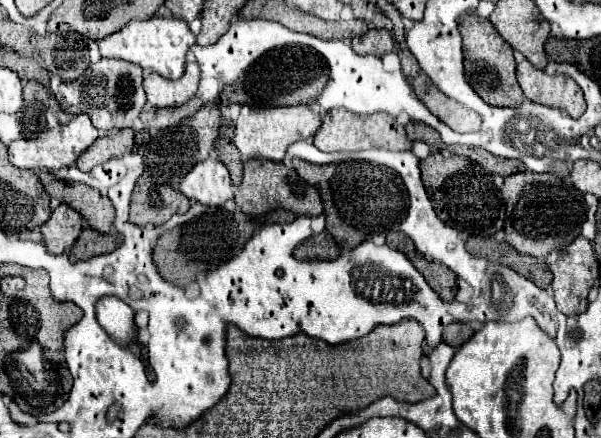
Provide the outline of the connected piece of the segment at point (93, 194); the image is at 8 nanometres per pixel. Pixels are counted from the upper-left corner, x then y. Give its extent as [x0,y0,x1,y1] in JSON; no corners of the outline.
[39,170,115,234]

